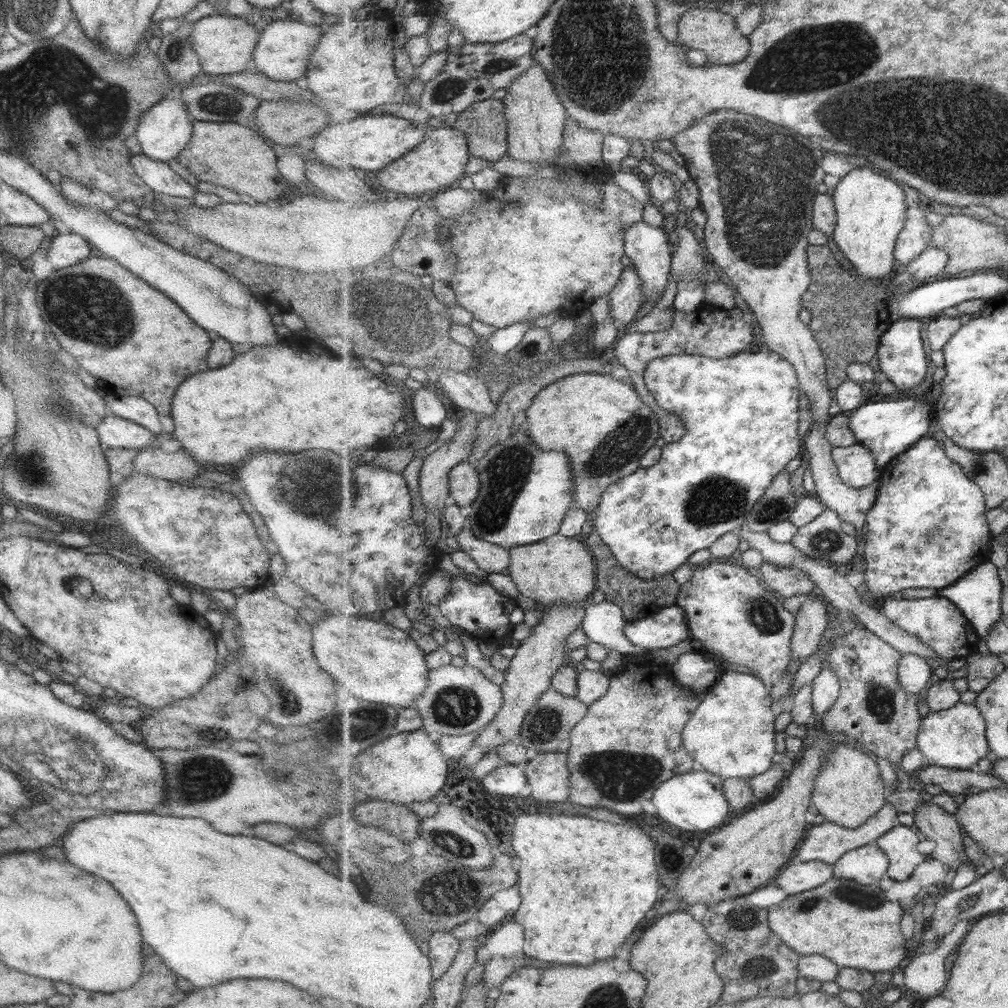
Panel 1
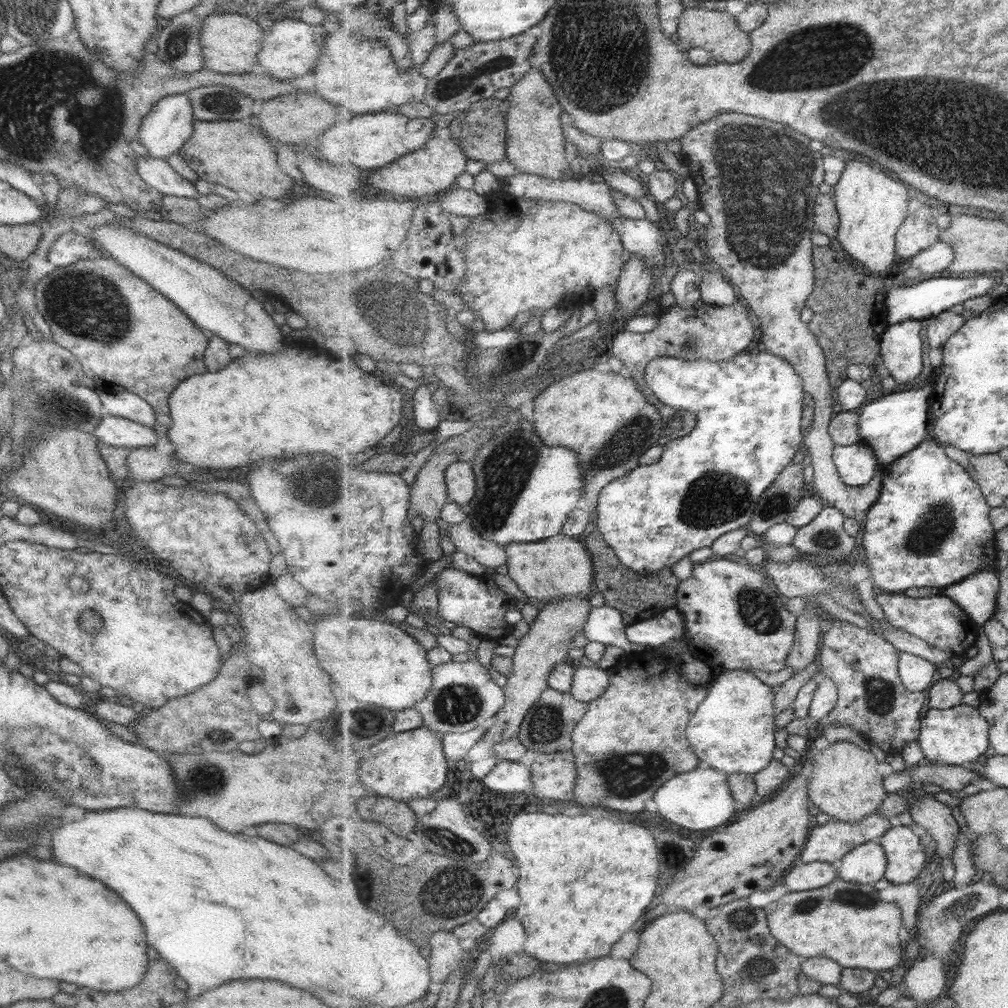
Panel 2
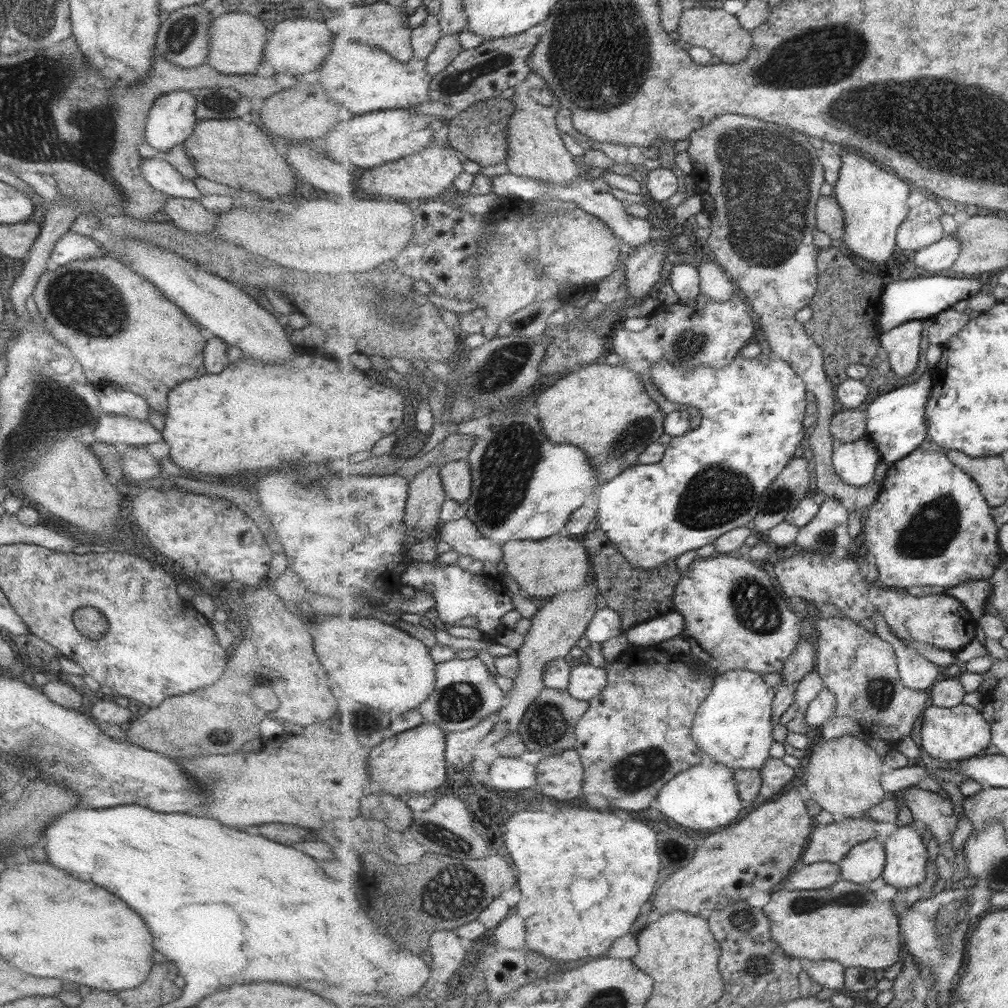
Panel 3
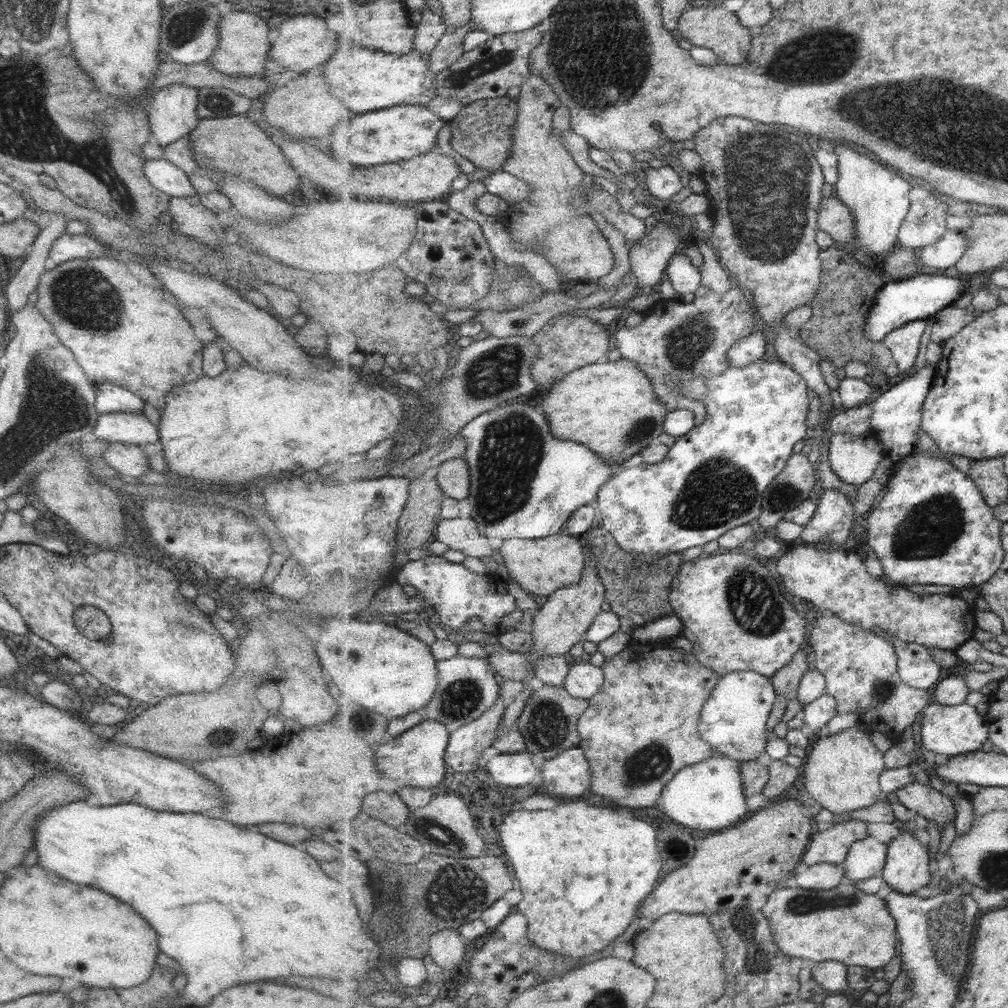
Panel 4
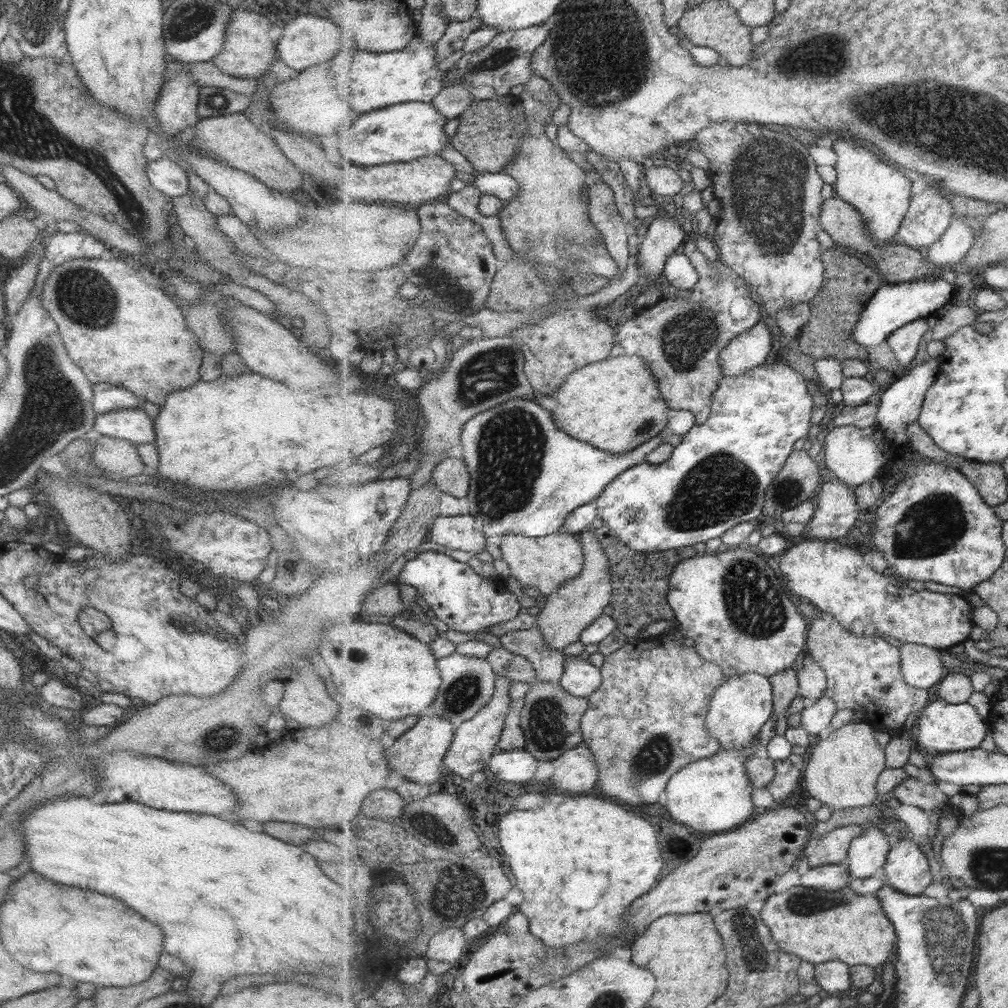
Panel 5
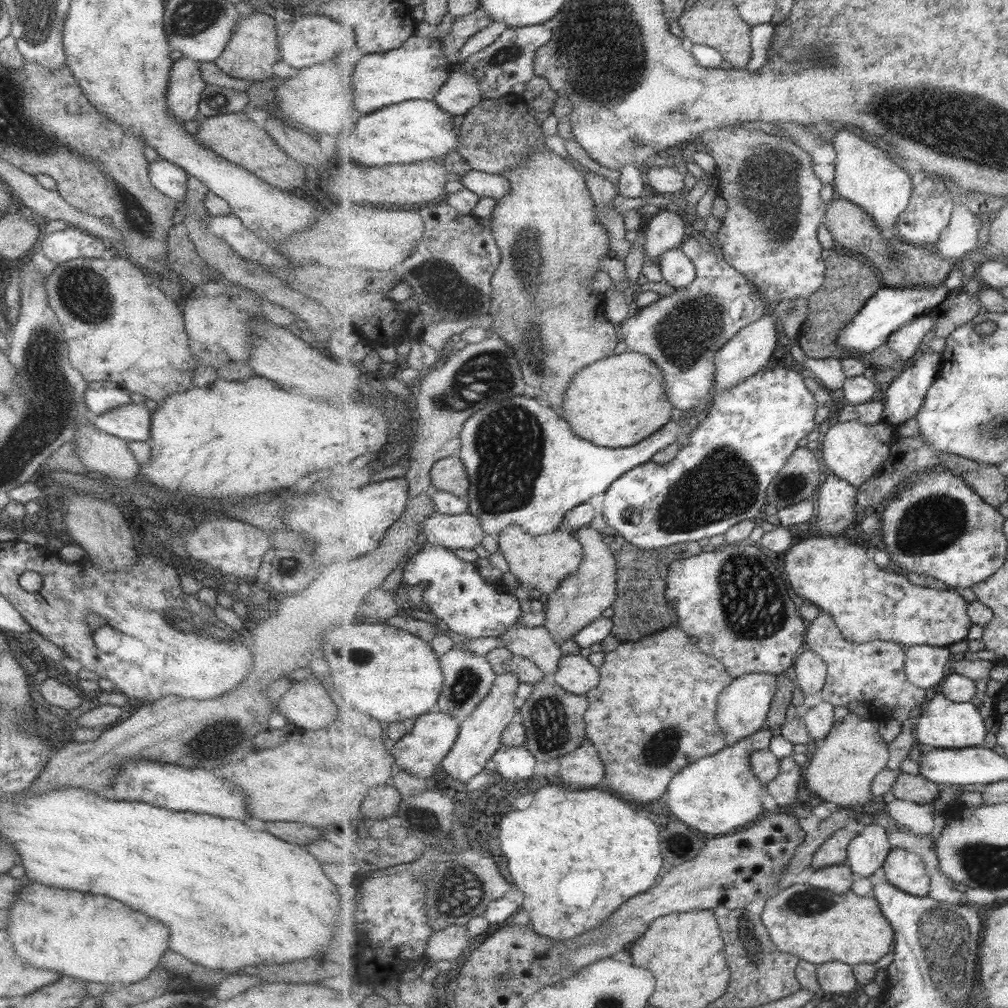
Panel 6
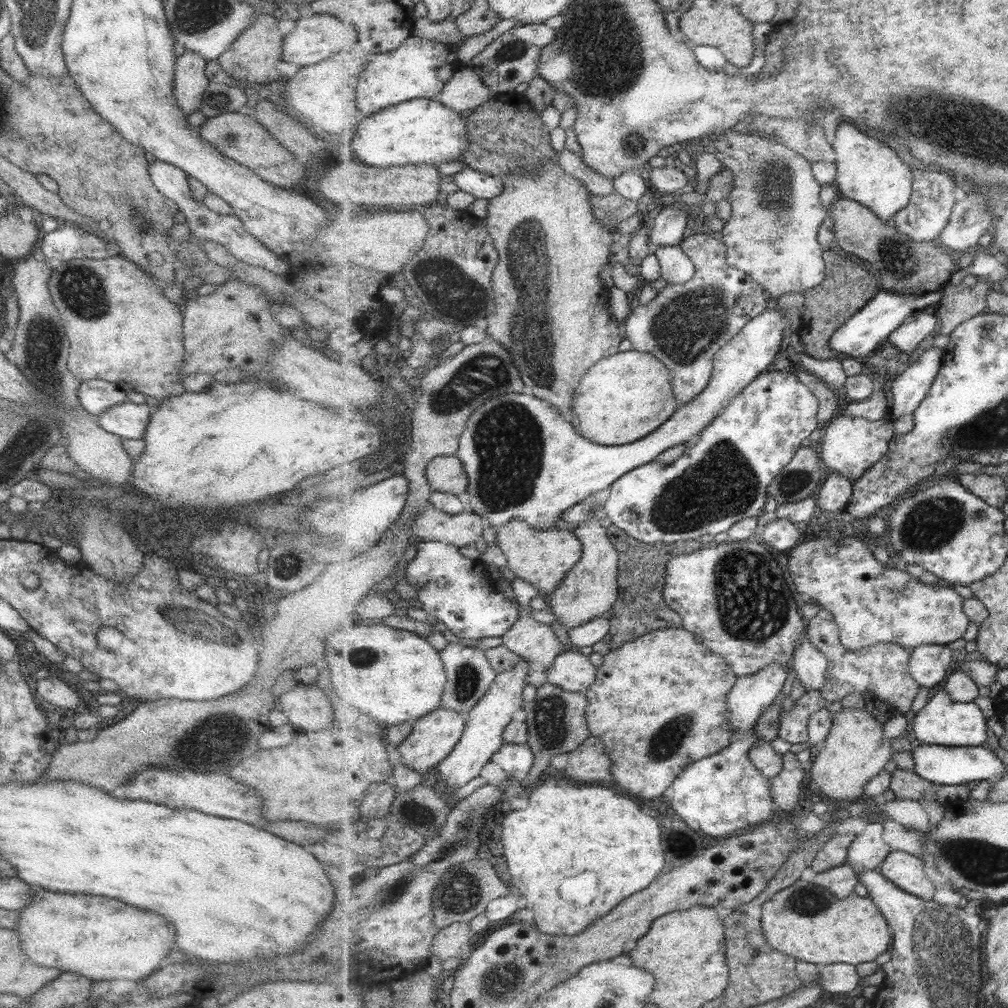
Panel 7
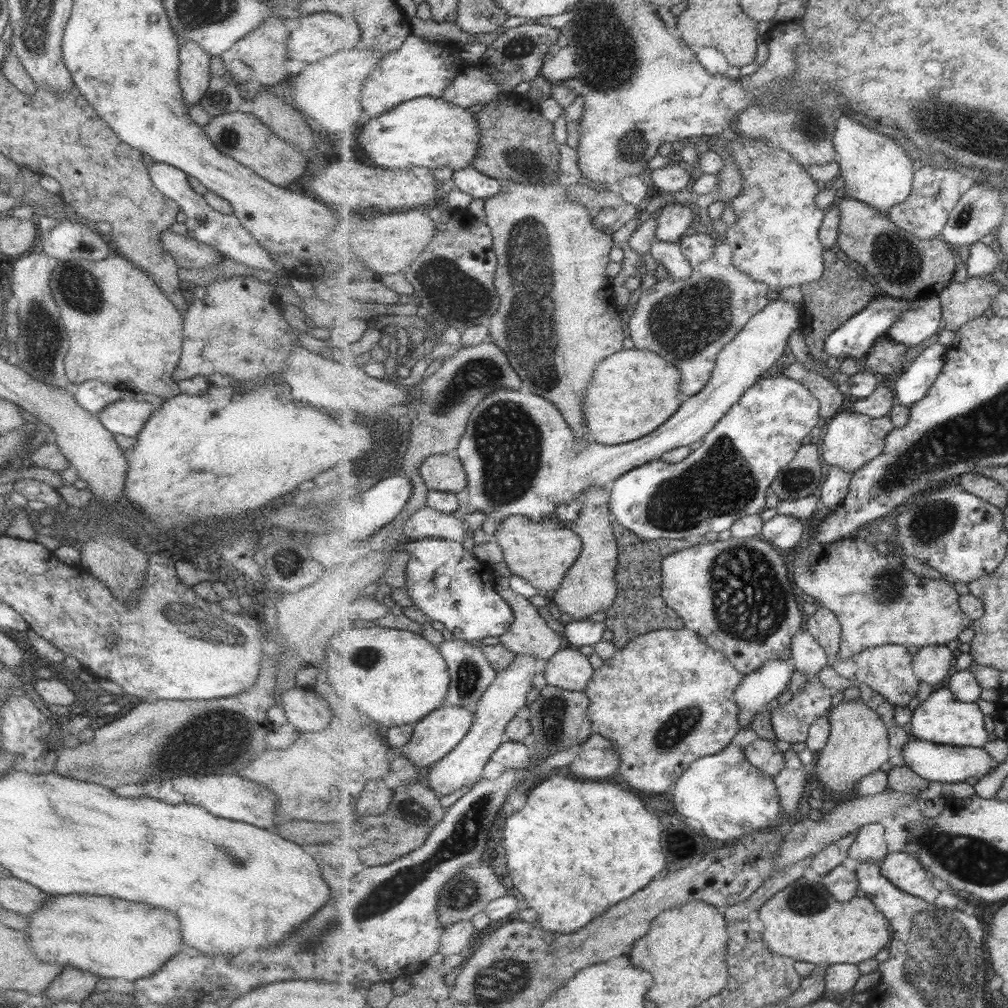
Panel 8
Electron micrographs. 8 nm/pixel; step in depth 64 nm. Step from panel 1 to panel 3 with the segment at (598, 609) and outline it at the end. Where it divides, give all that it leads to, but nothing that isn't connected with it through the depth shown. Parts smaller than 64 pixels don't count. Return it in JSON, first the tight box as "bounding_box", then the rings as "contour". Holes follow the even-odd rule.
{"bounding_box":[584,607,626,644],"contour":[[[604,607],[597,611],[584,637],[590,643],[600,644],[621,635],[626,635],[621,616],[611,607]]]}

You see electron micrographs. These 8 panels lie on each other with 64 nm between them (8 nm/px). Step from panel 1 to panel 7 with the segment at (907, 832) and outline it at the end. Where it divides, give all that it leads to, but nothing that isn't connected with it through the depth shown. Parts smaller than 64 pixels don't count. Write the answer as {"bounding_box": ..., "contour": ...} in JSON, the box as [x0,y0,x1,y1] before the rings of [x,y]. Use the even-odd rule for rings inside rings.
{"bounding_box":[879,851,935,900],"contour":[[[891,851],[879,870],[899,888],[909,891],[918,898],[931,900],[935,894],[933,881],[925,874],[923,860],[905,851]]]}

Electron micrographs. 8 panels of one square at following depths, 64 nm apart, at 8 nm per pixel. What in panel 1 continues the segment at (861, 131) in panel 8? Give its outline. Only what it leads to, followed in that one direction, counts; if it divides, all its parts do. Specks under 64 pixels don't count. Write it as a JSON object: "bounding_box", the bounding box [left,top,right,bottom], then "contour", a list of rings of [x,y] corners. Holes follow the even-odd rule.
{"bounding_box":[830,168,907,281],"contour":[[[854,168],[830,193],[838,213],[833,239],[852,264],[856,276],[863,281],[873,281],[892,275],[897,266],[897,238],[907,222],[903,188],[897,181],[869,168]]]}

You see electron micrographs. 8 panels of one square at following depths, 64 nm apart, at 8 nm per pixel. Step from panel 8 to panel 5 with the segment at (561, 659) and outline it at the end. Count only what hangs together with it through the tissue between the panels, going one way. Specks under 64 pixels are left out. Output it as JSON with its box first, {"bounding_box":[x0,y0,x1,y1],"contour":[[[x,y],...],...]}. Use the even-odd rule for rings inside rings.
{"bounding_box":[559,656,603,698],"contour":[[[581,656],[570,658],[565,661],[565,674],[559,684],[573,696],[588,698],[603,685],[602,669]]]}

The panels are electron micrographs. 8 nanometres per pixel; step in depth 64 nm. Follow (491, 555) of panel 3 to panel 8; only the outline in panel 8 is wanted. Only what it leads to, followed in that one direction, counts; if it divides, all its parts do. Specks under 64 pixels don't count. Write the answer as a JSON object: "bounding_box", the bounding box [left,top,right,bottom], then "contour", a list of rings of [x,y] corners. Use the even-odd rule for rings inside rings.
{"bounding_box":[403,505,489,542],"contour":[[[426,505],[407,518],[403,534],[413,540],[445,539],[463,542],[469,534],[477,532],[487,522],[487,518],[489,516],[479,510],[469,513],[467,517],[457,518]]]}

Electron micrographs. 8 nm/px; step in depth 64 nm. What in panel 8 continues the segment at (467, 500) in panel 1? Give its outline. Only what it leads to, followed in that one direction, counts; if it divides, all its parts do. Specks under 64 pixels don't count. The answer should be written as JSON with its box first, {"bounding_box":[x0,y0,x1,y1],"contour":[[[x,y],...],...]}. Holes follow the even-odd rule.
{"bounding_box":[419,454,468,494],"contour":[[[437,454],[425,458],[419,473],[429,490],[459,494],[468,488],[468,474],[456,454]]]}

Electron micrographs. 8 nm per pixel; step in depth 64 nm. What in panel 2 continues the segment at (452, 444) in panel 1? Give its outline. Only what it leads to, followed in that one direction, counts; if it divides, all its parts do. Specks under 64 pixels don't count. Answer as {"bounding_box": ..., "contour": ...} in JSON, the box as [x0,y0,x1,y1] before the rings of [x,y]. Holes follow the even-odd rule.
{"bounding_box":[411,451,458,524],"contour":[[[457,451],[430,455],[428,463],[418,471],[411,487],[411,517],[418,513],[424,524],[427,524],[442,516],[442,510],[449,500],[445,470],[458,460]]]}

